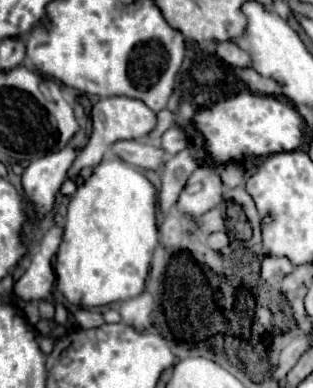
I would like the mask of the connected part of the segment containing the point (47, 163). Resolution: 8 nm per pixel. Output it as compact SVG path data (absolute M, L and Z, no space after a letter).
M67 144L63 150L51 152L35 162L31 162L23 172L25 196L37 206L39 216L53 210L55 194L59 192L67 170L77 158L77 144Z

